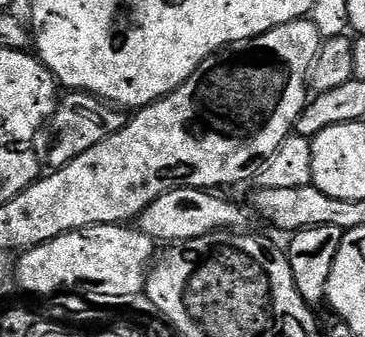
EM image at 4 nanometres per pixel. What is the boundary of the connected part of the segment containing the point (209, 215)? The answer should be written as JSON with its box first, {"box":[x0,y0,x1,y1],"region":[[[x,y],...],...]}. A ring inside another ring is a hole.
{"box":[138,187,246,245],"region":[[[178,187],[167,191],[139,214],[138,230],[160,244],[178,245],[208,235],[211,231],[246,228],[246,213],[237,204],[230,203],[227,199],[218,199],[215,195],[218,194],[202,187]]]}

